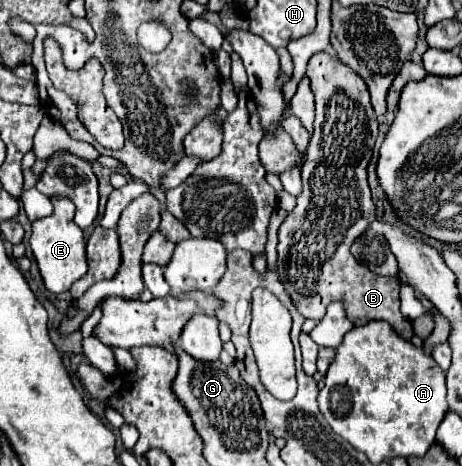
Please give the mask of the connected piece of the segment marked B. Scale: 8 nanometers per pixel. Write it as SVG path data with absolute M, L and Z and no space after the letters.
M318 52L310 58L306 74L310 78L310 88L316 102L316 120L306 148L306 158L300 168L302 194L296 198L296 208L286 216L278 230L278 278L286 286L294 306L304 318L320 320L330 302L342 300L346 296L346 312L354 326L362 326L370 320L386 320L398 336L410 340L414 336L414 330L412 322L406 322L400 312L400 280L376 276L374 272L360 266L350 254L350 246L354 244L358 234L364 234L366 228L376 220L376 208L366 180L366 166L372 158L372 148L378 134L378 120L370 104L368 88L354 70L324 52Z

